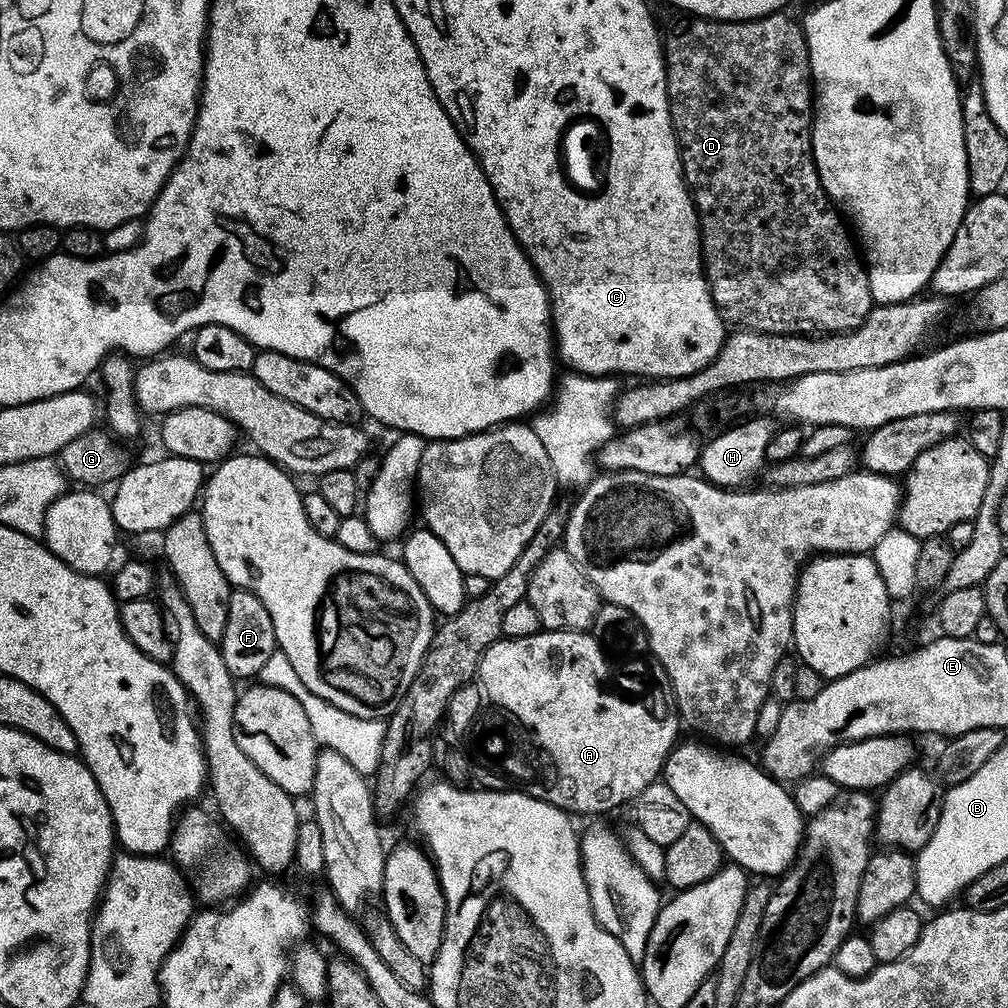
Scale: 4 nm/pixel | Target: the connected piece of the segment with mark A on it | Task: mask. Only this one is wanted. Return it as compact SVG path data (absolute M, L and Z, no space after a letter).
M541 630L526 638L495 640L480 659L478 683L483 695L487 699L489 696L500 712L510 708L525 724L532 725L559 764L564 783L550 790L542 790L538 783L533 783L531 795L569 814L585 812L592 816L595 812L620 808L627 800L628 803L635 801L646 786L661 779L666 758L681 739L680 713L676 711L666 670L660 663L655 658L644 660L642 674L638 678L640 692L636 692L636 696L616 696L616 692L612 692L612 684L608 684L608 672L604 672L604 666L610 660L603 651L605 649L600 641L587 631Z

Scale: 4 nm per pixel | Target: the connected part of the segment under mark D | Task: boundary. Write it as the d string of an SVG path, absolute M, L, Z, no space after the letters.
M783 11L772 12L769 16L759 16L757 20L709 20L707 18L684 18L681 24L676 24L672 29L667 29L663 37L664 62L668 70L668 109L672 119L672 129L676 135L676 144L680 148L680 161L684 171L684 180L688 183L688 193L696 203L696 213L700 219L700 254L704 257L704 277L708 279L708 289L712 292L712 302L715 311L719 312L725 321L728 320L732 326L740 328L753 328L756 332L769 332L770 334L782 334L783 336L810 336L813 334L831 334L834 332L848 332L851 328L857 328L870 314L874 307L870 282L868 281L868 270L861 253L852 245L848 237L849 229L842 219L841 213L837 211L831 200L824 193L824 187L820 181L820 175L816 169L816 163L812 157L812 122L814 119L814 81L812 78L812 67L808 57L808 43L804 37L804 29L799 23L796 24L790 17L784 16Z

